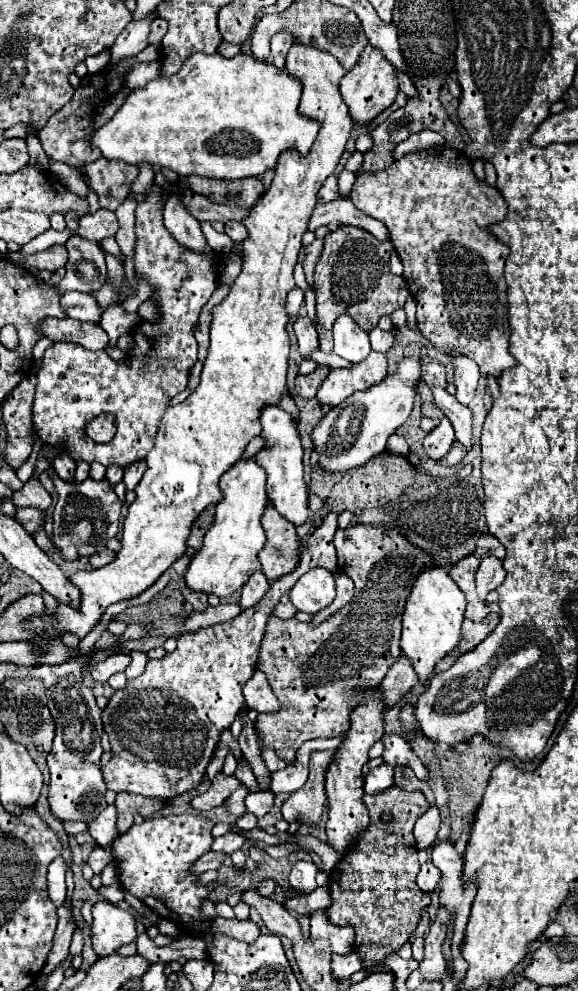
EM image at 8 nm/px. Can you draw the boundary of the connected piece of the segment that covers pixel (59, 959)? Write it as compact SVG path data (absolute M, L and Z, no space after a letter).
M63 905L57 909L57 915L59 915L59 923L57 923L57 931L53 937L53 949L43 967L43 975L49 975L51 971L55 971L69 957L69 943L71 943L73 929L75 929L71 925L71 911L67 909L67 905Z

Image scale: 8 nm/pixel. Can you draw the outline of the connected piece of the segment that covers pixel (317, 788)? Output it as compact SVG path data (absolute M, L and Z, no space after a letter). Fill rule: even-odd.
M333 749L311 753L311 773L307 783L295 793L291 793L287 801L281 805L281 815L287 823L299 823L309 827L321 821L323 805L327 803L323 777L333 755L335 755Z

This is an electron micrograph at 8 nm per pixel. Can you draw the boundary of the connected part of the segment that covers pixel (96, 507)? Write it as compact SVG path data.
M85 479L83 483L61 481L61 483L65 483L65 485L59 487L55 483L59 499L53 509L53 543L65 559L77 559L79 555L89 557L89 555L101 551L105 547L107 539L117 535L121 501L117 499L113 487L109 485L107 479L103 479L103 481Z

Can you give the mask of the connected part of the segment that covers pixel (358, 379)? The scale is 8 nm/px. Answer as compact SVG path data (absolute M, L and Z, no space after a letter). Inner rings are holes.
M371 351L369 357L351 369L331 369L327 379L317 389L317 399L321 405L337 407L353 391L369 389L387 377L387 355Z

